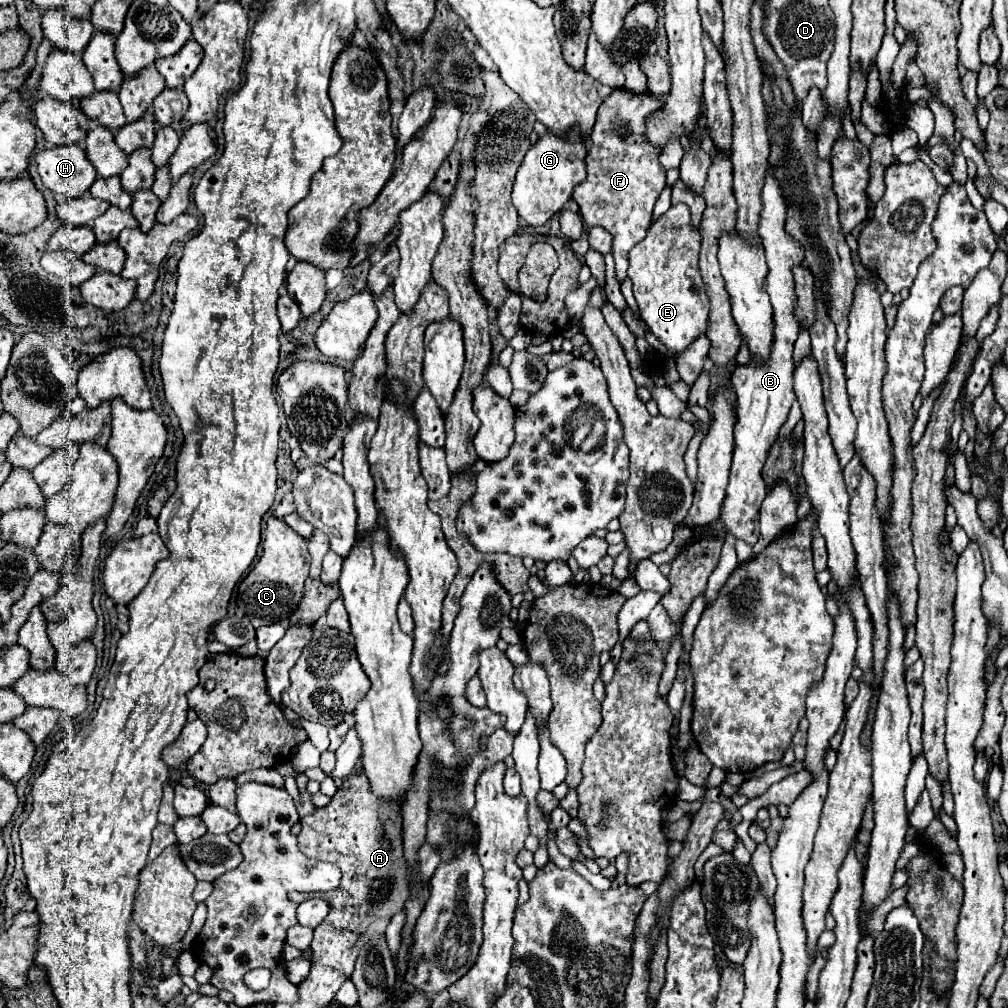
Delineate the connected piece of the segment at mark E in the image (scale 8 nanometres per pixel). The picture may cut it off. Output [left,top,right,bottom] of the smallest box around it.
[628,204,710,354]

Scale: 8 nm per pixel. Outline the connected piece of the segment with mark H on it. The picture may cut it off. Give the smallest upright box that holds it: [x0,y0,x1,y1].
[36,144,96,198]

